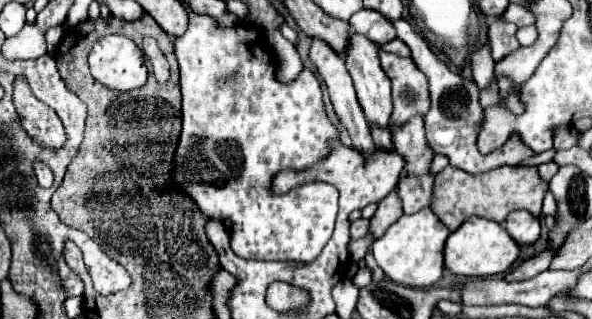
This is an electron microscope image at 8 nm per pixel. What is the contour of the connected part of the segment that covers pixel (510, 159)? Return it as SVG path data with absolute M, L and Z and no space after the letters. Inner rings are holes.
M405 19L395 21L395 29L397 29L397 37L411 49L411 59L428 79L431 107L429 113L425 115L425 133L427 133L427 145L429 145L429 149L433 149L435 155L439 155L439 153L445 155L449 159L449 165L463 169L467 173L485 173L495 167L517 165L521 161L533 157L531 149L525 147L521 137L509 137L509 141L505 145L501 145L501 149L495 149L493 153L483 155L477 149L477 125L481 125L481 113L483 113L483 107L479 105L479 87L473 81L465 81L461 75L453 73L431 51L429 43ZM457 107L465 107L467 115L457 117L455 115ZM457 119L465 119L465 123L455 123Z

